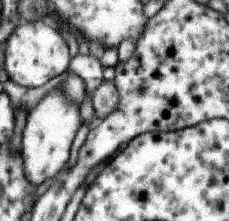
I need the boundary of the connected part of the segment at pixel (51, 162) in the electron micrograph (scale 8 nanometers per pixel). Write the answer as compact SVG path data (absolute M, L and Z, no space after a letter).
M52 83L52 90L26 115L26 124L22 130L22 148L19 154L21 155L24 177L34 187L38 187L46 179L52 179L60 168L68 161L69 151L74 139L74 136L81 126L80 112L76 103L70 101L63 92L55 88L55 83Z

